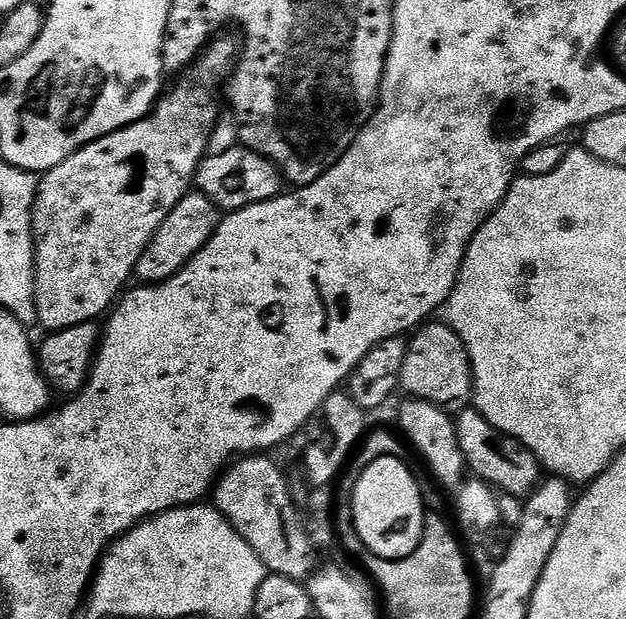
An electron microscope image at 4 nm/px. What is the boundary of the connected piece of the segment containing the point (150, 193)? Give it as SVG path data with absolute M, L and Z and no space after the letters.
M215 38L192 68L192 74L202 83L182 83L179 87L172 88L170 95L169 91L163 94L155 103L153 111L140 121L122 127L116 133L105 135L94 143L89 143L88 146L72 153L72 157L68 157L68 161L56 165L39 178L38 196L34 202L34 300L36 301L38 323L46 326L47 332L63 331L72 325L81 323L93 323L99 318L97 315L105 316L115 306L119 296L123 294L124 288L127 286L125 283L132 279L134 267L140 261L146 246L152 241L156 229L160 229L160 225L164 225L164 217L168 217L168 213L172 213L172 209L176 209L178 202L191 190L198 174L198 167L201 166L202 160L211 150L210 134L213 133L214 122L218 119L218 103L214 100L214 91L206 83L214 83L217 79L225 80L233 72L240 59L239 44L236 45L232 40L222 38Z

